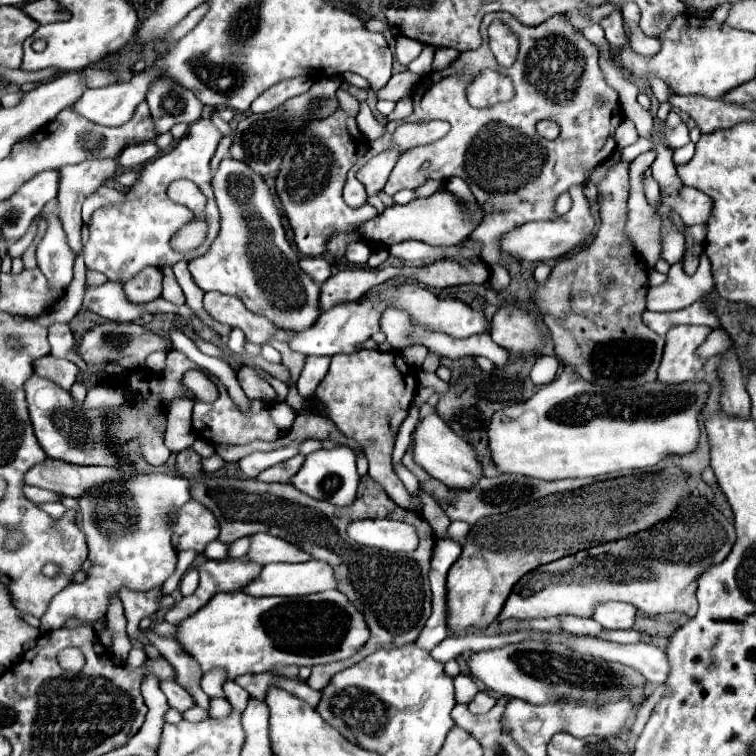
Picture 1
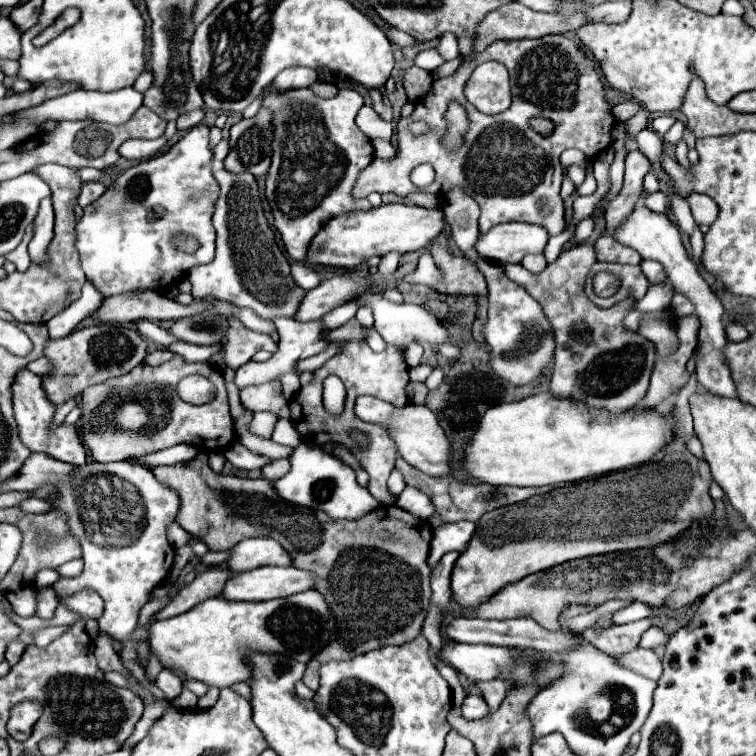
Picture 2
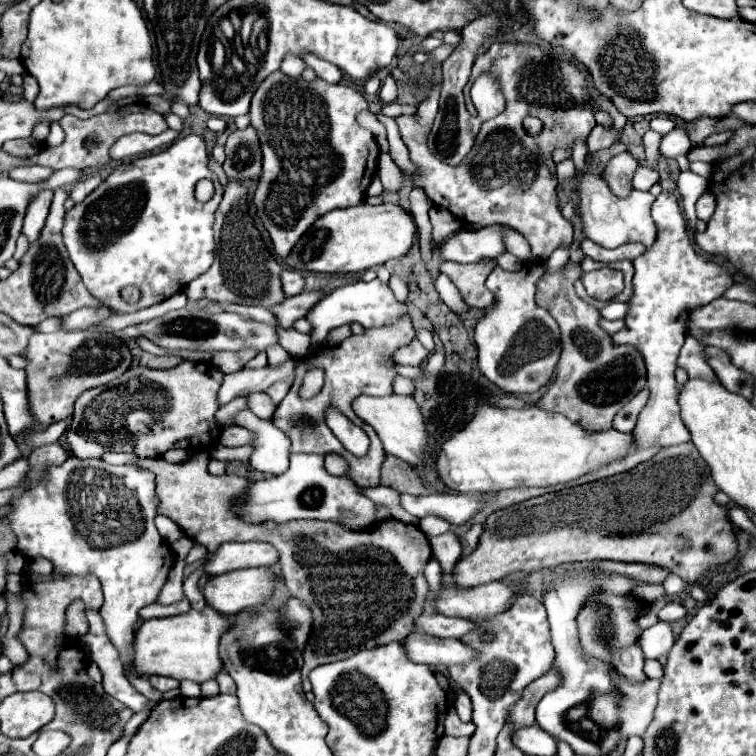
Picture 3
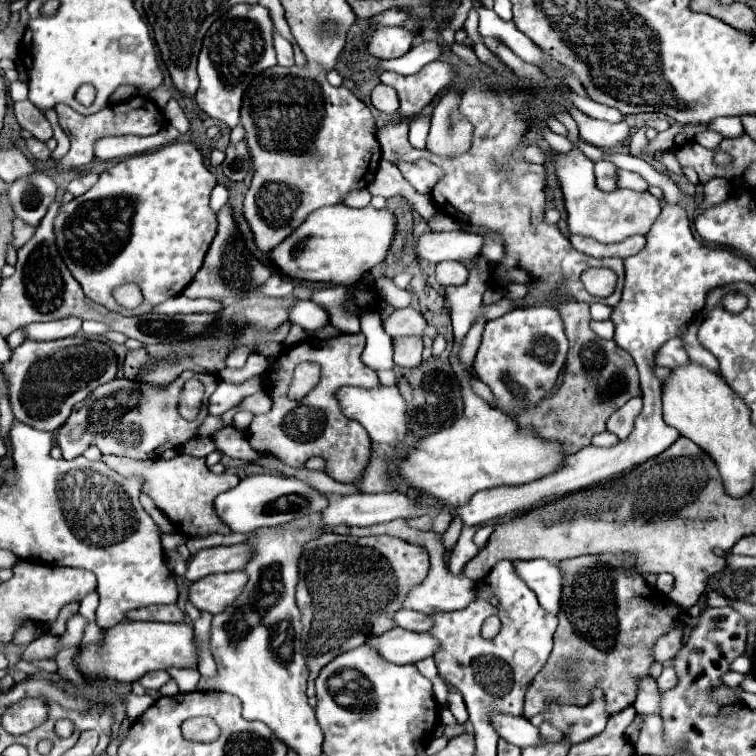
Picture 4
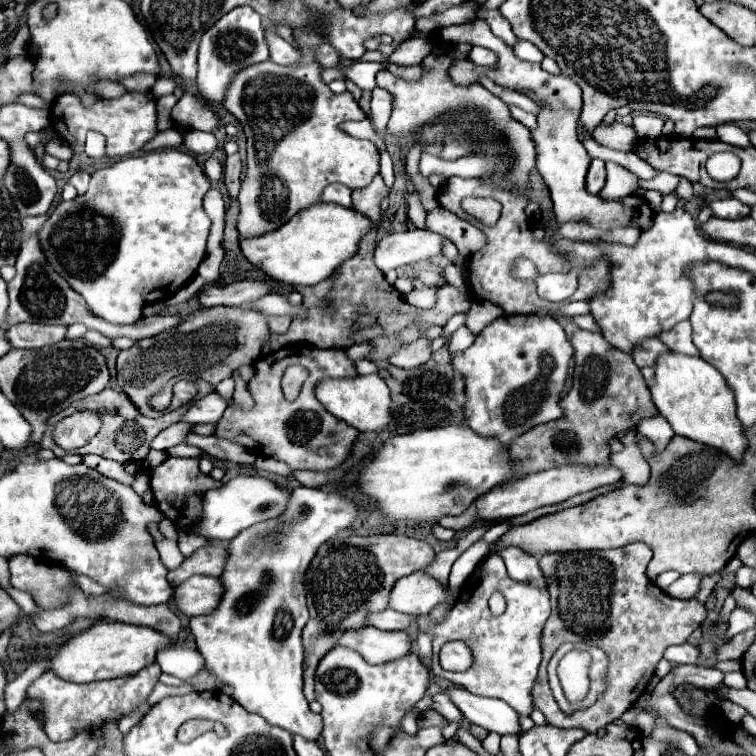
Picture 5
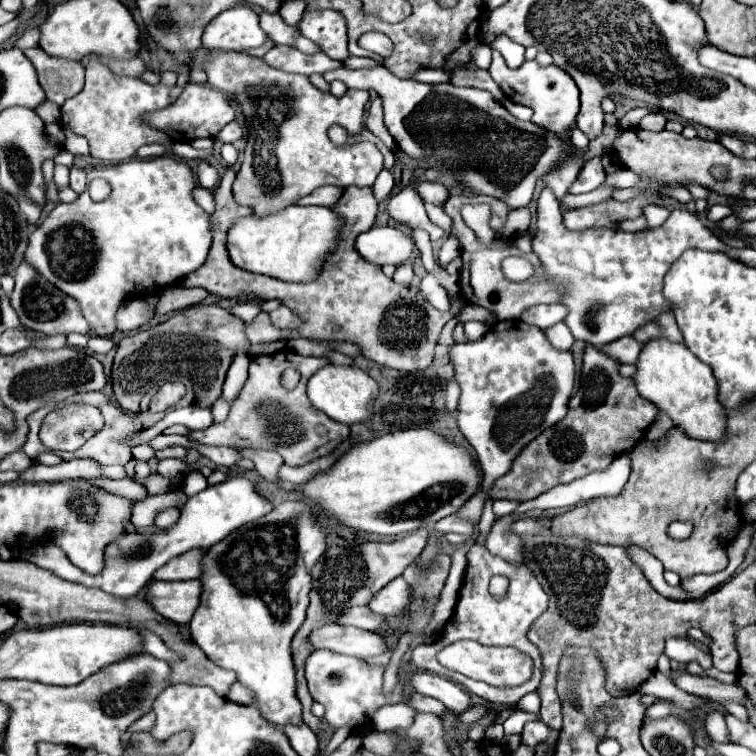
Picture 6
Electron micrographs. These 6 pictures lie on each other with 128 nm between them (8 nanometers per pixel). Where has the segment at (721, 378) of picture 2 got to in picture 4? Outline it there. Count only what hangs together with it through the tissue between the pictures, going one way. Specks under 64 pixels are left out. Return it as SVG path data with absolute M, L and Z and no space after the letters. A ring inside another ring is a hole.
M580 150L560 154L556 160L556 174L564 192L568 226L572 234L588 236L602 244L616 244L634 234L646 236L656 216L660 214L660 202L648 190L646 192L636 192L636 190L602 192L596 186L594 162L588 160ZM672 338L668 344L664 344L664 348L660 348L660 352L656 354L656 364L658 366L668 366L668 368L678 368L688 364L688 354L684 350L684 344L680 338Z

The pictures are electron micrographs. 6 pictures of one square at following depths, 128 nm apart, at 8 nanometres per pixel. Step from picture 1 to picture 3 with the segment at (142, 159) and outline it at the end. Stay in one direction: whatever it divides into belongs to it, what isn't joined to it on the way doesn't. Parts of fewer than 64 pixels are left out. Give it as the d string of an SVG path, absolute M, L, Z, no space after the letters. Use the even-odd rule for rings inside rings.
M170 128L158 136L128 134L128 136L122 136L120 140L116 140L116 144L110 148L110 154L114 160L122 160L122 158L130 158L130 156L142 156L142 154L154 152L166 144L172 144L176 140L176 136L178 136L178 132L174 132Z

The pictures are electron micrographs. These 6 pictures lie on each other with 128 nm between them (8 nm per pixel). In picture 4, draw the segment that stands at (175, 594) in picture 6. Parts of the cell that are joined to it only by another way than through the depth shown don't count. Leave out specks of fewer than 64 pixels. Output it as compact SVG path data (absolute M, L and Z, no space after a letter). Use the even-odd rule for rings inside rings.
M244 570L212 574L190 586L190 602L198 610L220 614L242 594L246 582L248 582L248 574Z

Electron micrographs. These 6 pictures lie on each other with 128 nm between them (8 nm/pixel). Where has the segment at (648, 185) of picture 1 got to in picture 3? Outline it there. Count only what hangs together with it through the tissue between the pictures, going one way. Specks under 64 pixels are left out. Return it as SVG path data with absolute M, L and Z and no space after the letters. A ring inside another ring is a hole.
M662 190L662 194L652 204L652 218L658 226L656 244L652 246L652 250L644 252L634 260L634 296L630 300L630 312L624 320L626 328L612 334L612 340L616 344L632 344L640 348L648 370L650 400L644 412L640 412L638 424L634 428L634 450L650 446L664 448L672 444L690 442L690 432L680 418L680 386L674 378L676 360L686 338L686 322L696 306L710 304L734 284L732 276L720 264L696 252L692 240L688 238L686 220L682 216L680 204L672 192Z

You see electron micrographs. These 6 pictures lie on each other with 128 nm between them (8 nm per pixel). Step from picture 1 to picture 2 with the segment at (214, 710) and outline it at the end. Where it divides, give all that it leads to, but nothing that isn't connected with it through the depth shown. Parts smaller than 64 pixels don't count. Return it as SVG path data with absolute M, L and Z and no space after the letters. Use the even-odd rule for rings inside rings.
M209 686L208 692L204 696L199 698L197 707L200 709L211 708L217 702L219 693L220 693L219 688L216 688L214 686Z

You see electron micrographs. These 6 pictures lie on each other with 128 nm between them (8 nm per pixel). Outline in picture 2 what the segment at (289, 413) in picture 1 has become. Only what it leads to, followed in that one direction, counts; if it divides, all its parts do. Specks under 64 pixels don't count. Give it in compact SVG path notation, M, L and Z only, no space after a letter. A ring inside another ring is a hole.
M256 412L254 420L250 424L250 430L262 438L270 438L274 432L274 424L278 422L278 416L272 412Z

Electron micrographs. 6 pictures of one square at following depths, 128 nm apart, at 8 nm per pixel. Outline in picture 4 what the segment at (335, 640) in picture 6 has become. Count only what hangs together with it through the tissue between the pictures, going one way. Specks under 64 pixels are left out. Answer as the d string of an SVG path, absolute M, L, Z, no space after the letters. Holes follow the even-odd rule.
M394 628L384 636L374 636L368 640L386 660L396 664L416 664L424 658L432 658L440 650L440 642L434 636L410 632L404 628Z

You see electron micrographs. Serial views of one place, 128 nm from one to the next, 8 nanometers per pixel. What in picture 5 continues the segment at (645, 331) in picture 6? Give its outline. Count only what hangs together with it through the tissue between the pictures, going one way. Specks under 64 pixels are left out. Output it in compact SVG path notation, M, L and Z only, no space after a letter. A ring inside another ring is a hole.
M688 320L676 324L670 332L662 332L658 338L664 340L664 344L668 344L668 348L674 352L682 352L688 356L700 356L696 346L692 344L692 326Z

